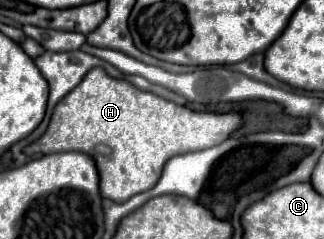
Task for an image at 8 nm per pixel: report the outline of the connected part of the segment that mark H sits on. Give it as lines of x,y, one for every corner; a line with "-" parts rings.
94,67
74,91
56,103
46,133
28,145
24,153
88,153
100,173
102,197
120,203
154,187
170,157
214,147
236,131
240,123
242,117
238,113
198,113
154,93
140,91
128,81
112,79
104,69

